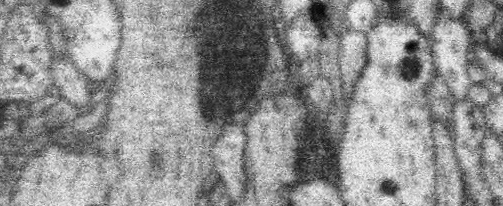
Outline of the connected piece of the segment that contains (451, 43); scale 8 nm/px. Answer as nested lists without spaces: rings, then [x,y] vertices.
[[[465,20],[438,22],[433,32],[433,41],[434,62],[445,75],[451,95],[455,98],[455,106],[471,102],[469,87],[473,82],[467,65],[472,39],[465,28]]]

